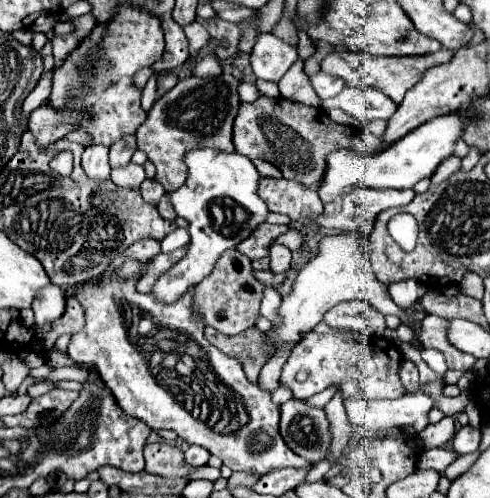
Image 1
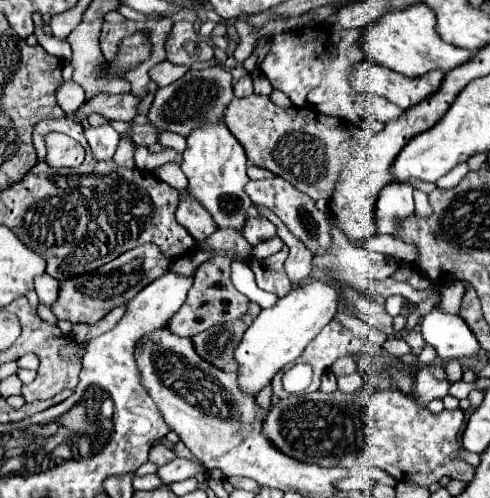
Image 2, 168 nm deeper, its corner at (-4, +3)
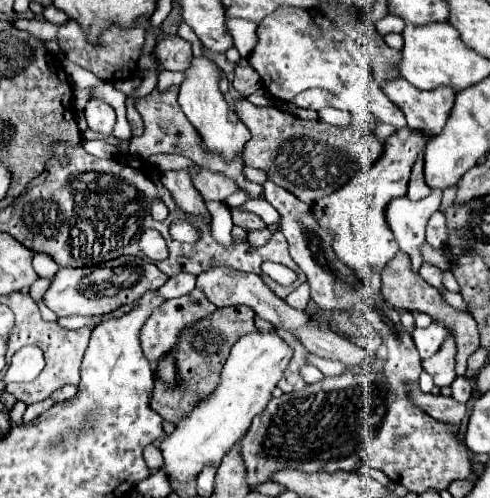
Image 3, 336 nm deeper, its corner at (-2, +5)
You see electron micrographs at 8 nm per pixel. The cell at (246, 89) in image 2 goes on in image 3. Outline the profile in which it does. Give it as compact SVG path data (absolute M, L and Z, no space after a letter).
M241 60L237 64L237 70L235 70L235 80L233 80L233 88L237 92L241 92L243 96L249 96L253 92L257 92L261 88L261 76L249 66L247 60Z

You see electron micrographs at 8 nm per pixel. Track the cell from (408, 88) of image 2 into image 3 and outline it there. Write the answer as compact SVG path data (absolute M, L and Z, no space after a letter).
M391 80L383 86L383 92L405 114L409 128L429 138L441 134L455 104L455 92L449 86L423 92L405 80Z

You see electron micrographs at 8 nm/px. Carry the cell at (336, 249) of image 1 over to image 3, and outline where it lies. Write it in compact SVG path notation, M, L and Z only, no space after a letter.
M275 328L269 332L253 332L253 334L245 334L243 338L239 338L239 342L231 348L231 354L221 370L221 380L217 384L217 388L211 392L211 396L207 400L203 400L201 404L197 404L185 418L181 418L173 430L173 434L165 436L163 442L159 444L159 450L163 454L163 472L167 474L167 478L173 482L191 482L195 480L201 470L205 466L219 466L223 456L233 448L233 444L237 444L245 432L251 426L251 420L261 414L267 406L267 402L271 400L271 392L277 386L277 382L281 380L287 364L291 358L291 348L275 334Z

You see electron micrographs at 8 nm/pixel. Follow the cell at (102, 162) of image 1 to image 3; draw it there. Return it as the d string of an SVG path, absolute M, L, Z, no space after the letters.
M91 98L87 102L87 106L85 106L85 116L87 116L89 130L95 130L99 134L111 134L111 130L115 126L115 110L113 110L113 106Z

